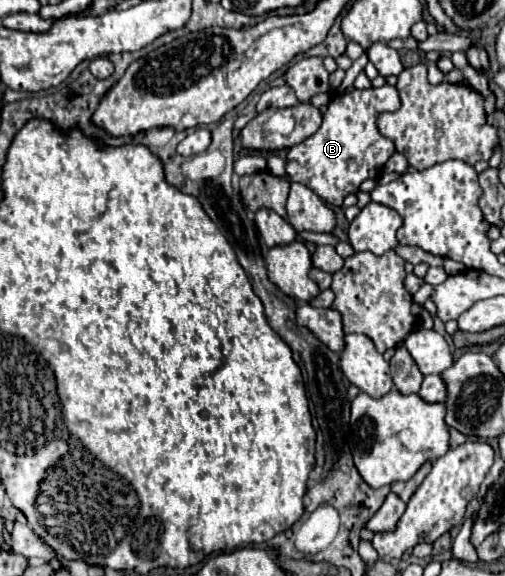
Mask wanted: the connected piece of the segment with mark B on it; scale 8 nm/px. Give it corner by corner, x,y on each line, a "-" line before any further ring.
385,84
383,88
369,88
369,90
353,90
347,94
335,94
327,106
327,112
323,114
323,124
321,128
309,136
307,140
303,140
301,144
289,148
287,152
287,176
293,182
305,184
307,188
311,188
321,200
325,200
327,204
335,204
341,206
343,198
347,194
353,194
359,184
367,178
377,178
383,172
383,164
389,160
389,156
395,152
395,146
389,138
385,138
379,130
377,130
377,116
381,112
393,112
401,106
399,96
397,96
397,88

